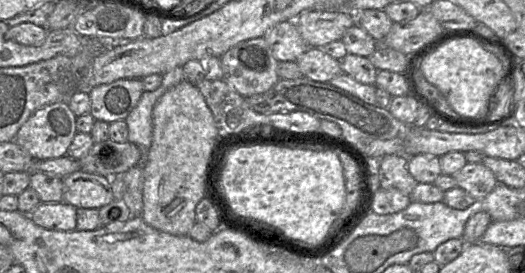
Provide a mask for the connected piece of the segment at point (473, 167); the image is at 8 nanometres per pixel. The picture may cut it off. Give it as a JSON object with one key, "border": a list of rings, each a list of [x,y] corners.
{"border":[[[469,163],[453,175],[457,186],[464,189],[475,200],[486,197],[497,184],[494,174],[483,163]]]}

